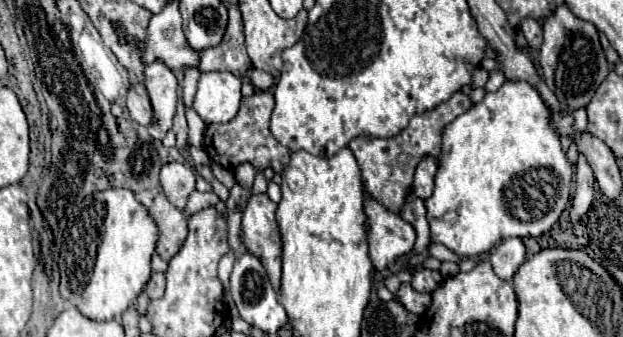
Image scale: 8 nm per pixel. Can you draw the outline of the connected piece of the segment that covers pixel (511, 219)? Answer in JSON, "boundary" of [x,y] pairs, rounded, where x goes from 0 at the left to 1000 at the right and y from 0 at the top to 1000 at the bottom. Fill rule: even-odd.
{"boundary":[[[812,240],[799,270],[780,276],[780,288],[770,306],[764,306],[758,323],[751,323],[751,335],[742,335],[738,347],[732,347],[713,383],[709,466],[706,466],[706,490],[703,490],[703,513],[700,513],[700,555],[697,555],[693,585],[681,596],[684,620],[687,620],[693,721],[709,721],[722,745],[729,745],[732,757],[742,757],[742,763],[767,763],[767,757],[780,751],[783,739],[790,739],[790,727],[796,727],[796,715],[803,715],[803,703],[867,703],[870,691],[883,685],[883,674],[896,656],[896,644],[915,602],[915,561],[918,561],[918,537],[921,537],[921,490],[912,478],[912,466],[899,430],[899,401],[886,377],[883,359],[886,359],[886,323],[867,288],[860,258],[854,258],[848,240]]]}

